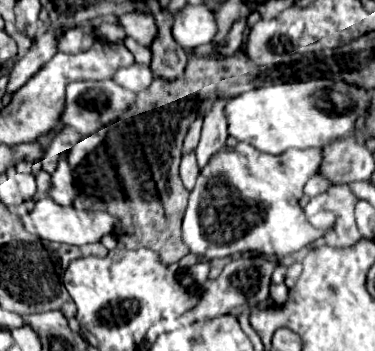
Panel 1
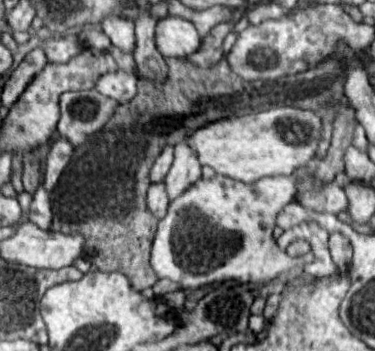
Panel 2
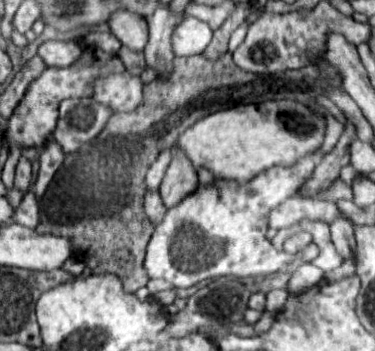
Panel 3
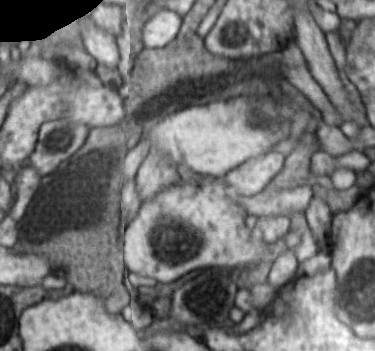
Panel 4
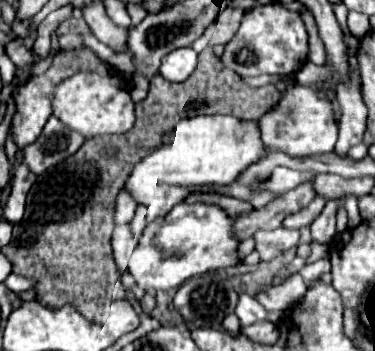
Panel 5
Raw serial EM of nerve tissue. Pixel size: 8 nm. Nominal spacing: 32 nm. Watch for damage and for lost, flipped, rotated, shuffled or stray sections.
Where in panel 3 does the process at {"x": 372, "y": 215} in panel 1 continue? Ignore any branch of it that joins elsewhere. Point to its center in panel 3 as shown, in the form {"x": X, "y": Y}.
{"x": 343, "y": 235}

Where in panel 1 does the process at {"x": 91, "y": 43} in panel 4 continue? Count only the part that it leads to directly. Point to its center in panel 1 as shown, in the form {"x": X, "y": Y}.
{"x": 141, "y": 27}

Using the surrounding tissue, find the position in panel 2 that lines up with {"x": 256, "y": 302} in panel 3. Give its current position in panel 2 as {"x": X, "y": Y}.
{"x": 259, "y": 308}

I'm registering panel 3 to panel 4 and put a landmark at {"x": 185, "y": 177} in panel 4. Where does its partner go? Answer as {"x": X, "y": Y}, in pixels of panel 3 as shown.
{"x": 207, "y": 188}

